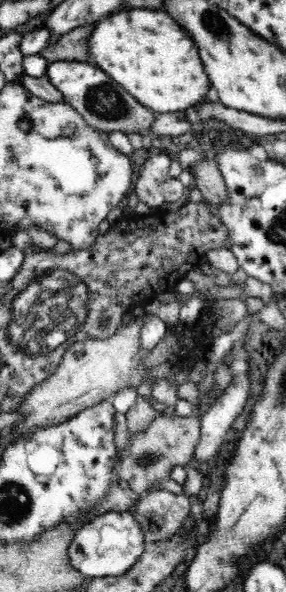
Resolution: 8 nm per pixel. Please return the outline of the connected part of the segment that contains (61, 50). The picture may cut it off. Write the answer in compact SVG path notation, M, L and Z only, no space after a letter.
M96 23L85 24L65 34L55 45L44 48L40 55L51 63L58 60L92 62L90 39Z

